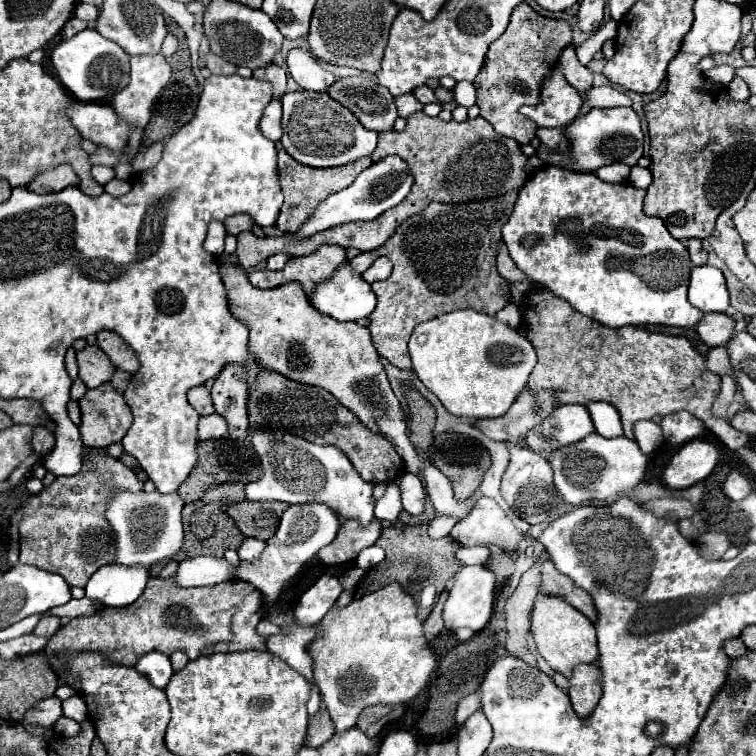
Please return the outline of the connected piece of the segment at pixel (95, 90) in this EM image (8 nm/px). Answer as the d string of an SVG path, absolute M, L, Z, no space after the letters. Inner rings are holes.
M85 29L71 39L61 41L51 51L51 63L67 91L77 101L103 99L103 83L127 83L129 81L129 55L109 39L101 37L95 29Z

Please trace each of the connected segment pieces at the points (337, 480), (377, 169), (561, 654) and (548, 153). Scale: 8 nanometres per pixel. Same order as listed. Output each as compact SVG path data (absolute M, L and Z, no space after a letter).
M261 461L263 475L257 483L245 485L247 499L253 501L285 501L285 503L321 503L335 509L341 519L355 519L359 525L369 525L373 519L373 485L363 481L349 461Z
M389 155L389 157L381 159L379 163L373 163L369 169L365 169L357 177L357 181L353 181L347 189L329 195L317 207L313 217L295 235L299 239L303 239L303 237L309 237L313 233L319 233L319 231L325 231L329 227L343 225L343 223L349 223L349 221L369 221L369 219L375 219L381 213L385 213L387 209L399 205L407 197L411 185L413 185L413 175L411 175L407 163L401 157L397 157L397 155Z
M539 595L535 599L533 613L531 613L531 633L541 657L551 665L553 671L561 673L567 679L571 677L577 665L595 663L599 657L595 625L587 621L587 617L583 617L583 613L579 613L573 605L567 605L567 601L559 597Z
M613 107L613 109L591 109L585 115L579 115L565 129L565 137L569 141L569 151L555 151L545 145L537 147L537 157L547 165L561 165L571 171L597 171L599 167L611 163L635 165L639 157L643 157L643 129L637 113L631 107Z

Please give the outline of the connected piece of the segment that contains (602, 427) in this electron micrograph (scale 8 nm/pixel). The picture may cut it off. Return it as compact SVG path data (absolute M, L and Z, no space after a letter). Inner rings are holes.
M597 401L597 403L589 403L587 409L589 409L589 415L593 419L595 431L599 435L603 435L603 437L619 437L619 435L623 435L619 413L617 413L617 409L613 405Z

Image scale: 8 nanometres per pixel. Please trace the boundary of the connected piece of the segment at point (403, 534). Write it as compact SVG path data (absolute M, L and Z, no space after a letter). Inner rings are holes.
M415 525L415 527L387 527L383 529L383 537L375 543L385 551L385 559L371 567L363 579L363 583L355 589L355 597L363 597L365 593L371 593L387 583L399 583L405 587L405 591L413 597L419 597L423 587L435 585L437 591L445 587L445 581L459 573L463 569L463 563L455 557L457 543L451 537L443 539L431 539L427 535L427 525Z

